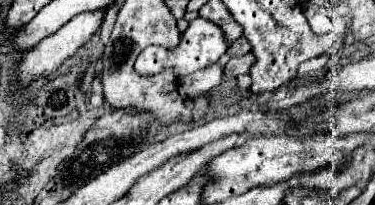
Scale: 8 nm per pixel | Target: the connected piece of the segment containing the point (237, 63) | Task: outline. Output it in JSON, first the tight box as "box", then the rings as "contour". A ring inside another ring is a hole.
{"box":[224,54,254,78],"contour":[[[246,54],[244,58],[230,58],[228,64],[224,66],[224,76],[234,78],[234,76],[240,76],[240,74],[248,74],[248,70],[254,62],[252,58],[254,58],[252,54]]]}

